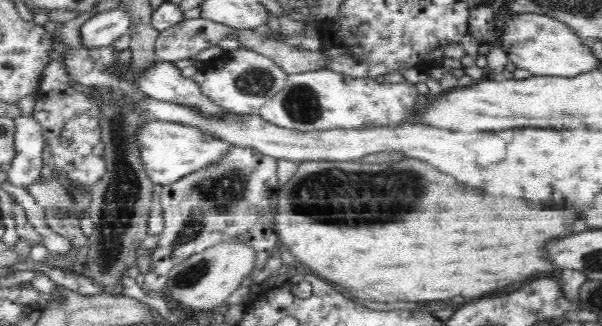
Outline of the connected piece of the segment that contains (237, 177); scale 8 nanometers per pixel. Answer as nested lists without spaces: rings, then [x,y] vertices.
[[[235,146],[223,160],[223,164],[211,166],[207,170],[199,170],[183,179],[163,185],[160,193],[162,203],[163,231],[160,235],[157,247],[152,251],[150,270],[137,275],[136,282],[142,290],[150,296],[165,297],[166,282],[175,264],[189,258],[195,252],[203,251],[220,241],[227,241],[232,237],[239,237],[241,241],[247,241],[255,248],[258,254],[256,270],[264,268],[264,265],[279,243],[279,235],[276,227],[276,214],[278,212],[277,194],[280,190],[277,184],[277,160],[267,154],[263,154],[250,146]]]

